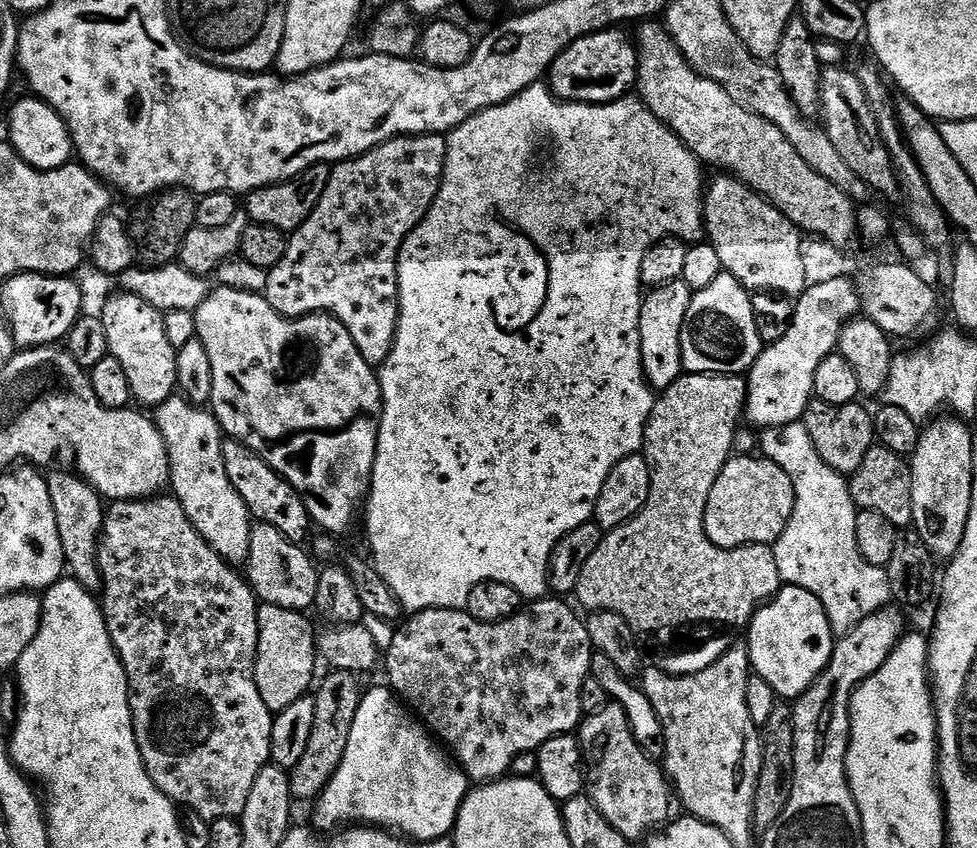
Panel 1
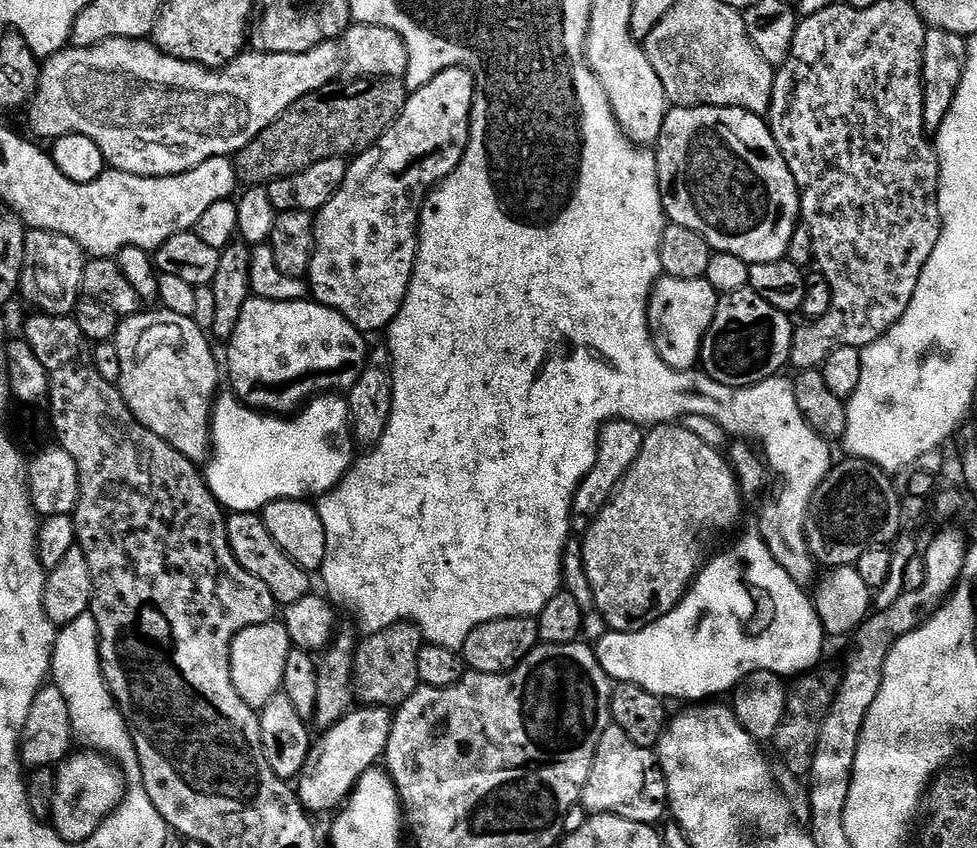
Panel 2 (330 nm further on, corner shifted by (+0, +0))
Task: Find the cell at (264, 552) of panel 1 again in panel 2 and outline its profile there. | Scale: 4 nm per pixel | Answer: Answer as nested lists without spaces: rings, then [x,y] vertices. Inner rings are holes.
[[[238,512],[227,517],[228,541],[232,547],[234,558],[254,578],[266,582],[269,590],[276,595],[281,605],[287,606],[298,602],[302,597],[313,591],[313,577],[304,569],[299,568],[293,560],[278,546],[270,530],[264,525],[263,519],[255,512]]]

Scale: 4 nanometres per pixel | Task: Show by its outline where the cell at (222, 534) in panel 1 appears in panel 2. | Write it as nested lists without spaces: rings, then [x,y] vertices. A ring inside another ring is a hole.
[[[177,316],[167,319],[144,324],[141,328],[121,327],[117,331],[114,343],[120,359],[118,387],[129,410],[143,428],[161,436],[188,460],[204,462],[209,459],[212,446],[212,411],[218,395],[216,383],[220,380],[219,374],[216,373],[216,356],[208,345],[209,337],[205,329],[198,327],[193,317]]]

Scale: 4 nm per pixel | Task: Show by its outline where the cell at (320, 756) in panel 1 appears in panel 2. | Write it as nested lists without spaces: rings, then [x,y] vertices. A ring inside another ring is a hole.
[[[395,624],[369,635],[364,649],[358,652],[358,680],[364,683],[364,696],[372,706],[399,706],[415,694],[418,687],[418,654],[425,647],[423,632],[415,624]]]

